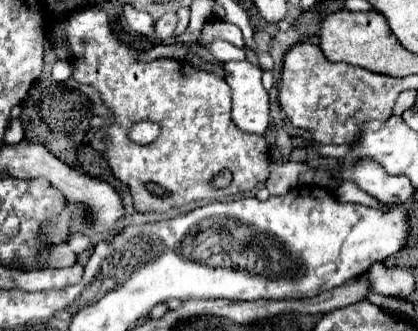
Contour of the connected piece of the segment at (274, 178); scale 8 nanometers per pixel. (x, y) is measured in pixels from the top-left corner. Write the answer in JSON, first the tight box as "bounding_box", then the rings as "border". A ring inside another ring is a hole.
{"bounding_box":[266,159,309,195],"border":[[[273,159],[270,162],[270,175],[266,187],[271,195],[283,195],[298,185],[298,176],[301,172],[309,170],[306,162],[287,162],[281,164]]]}

